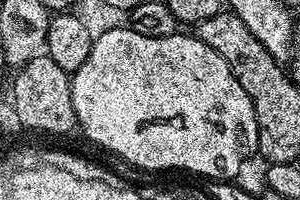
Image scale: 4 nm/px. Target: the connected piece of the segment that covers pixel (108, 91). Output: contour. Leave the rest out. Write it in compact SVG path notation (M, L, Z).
M127 26L109 28L105 33L98 35L91 46L91 54L87 54L87 62L79 66L79 70L72 73L71 98L75 114L77 115L77 128L85 131L85 136L93 144L114 152L121 160L134 164L137 168L178 168L181 172L194 172L197 176L206 176L206 181L232 181L233 176L241 172L241 167L249 160L249 155L257 152L257 119L255 106L251 106L251 98L247 98L247 90L239 86L235 74L231 74L231 66L223 62L223 58L211 46L207 46L195 34L178 34L167 38L146 38L144 34L135 34Z

